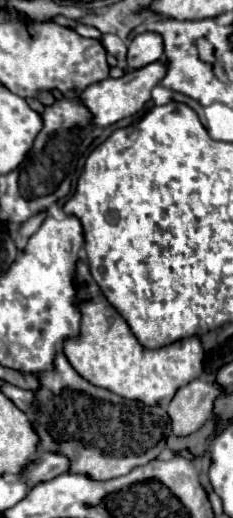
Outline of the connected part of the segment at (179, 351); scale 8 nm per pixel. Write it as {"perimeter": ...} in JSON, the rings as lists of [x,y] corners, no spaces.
{"perimeter":[[[103,294],[79,302],[77,308],[81,314],[81,330],[77,338],[63,342],[63,352],[77,374],[93,386],[149,406],[167,406],[177,388],[199,378],[203,372],[203,346],[199,338],[191,336],[159,350],[147,350]]]}

